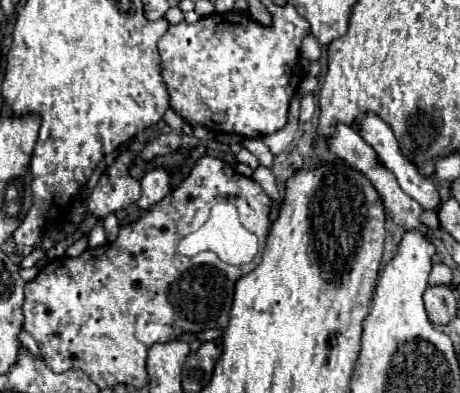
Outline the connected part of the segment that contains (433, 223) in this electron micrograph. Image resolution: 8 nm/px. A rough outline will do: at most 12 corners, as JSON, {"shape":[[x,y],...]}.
{"shape":[[424,209],[420,221],[428,229],[440,227],[438,211]]}

